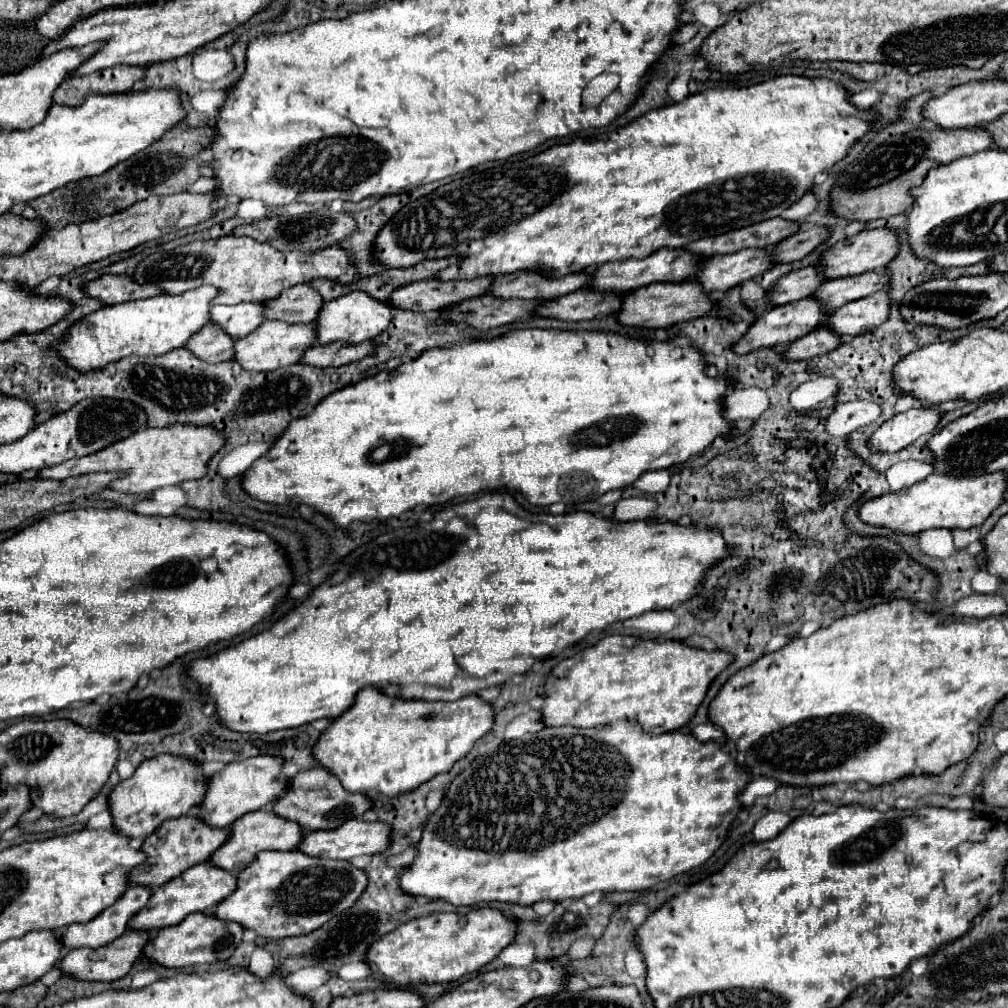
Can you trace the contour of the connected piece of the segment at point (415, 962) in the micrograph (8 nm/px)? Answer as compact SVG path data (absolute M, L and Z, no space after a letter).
M474 907L466 915L460 913L432 913L412 919L368 949L368 965L372 979L390 985L410 983L446 983L458 981L466 973L474 973L494 961L502 949L514 943L518 921L492 907Z

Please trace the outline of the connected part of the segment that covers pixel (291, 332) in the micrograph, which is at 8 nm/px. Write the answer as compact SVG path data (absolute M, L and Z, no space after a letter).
M264 321L248 337L236 341L236 361L248 371L272 371L278 367L288 367L304 357L304 349L316 345L316 321L308 325L288 325L284 321Z

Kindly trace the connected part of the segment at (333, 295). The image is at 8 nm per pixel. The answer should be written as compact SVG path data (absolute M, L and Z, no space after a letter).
M318 279L318 281L312 281L310 283L322 297L324 297L324 301L330 301L330 299L338 299L340 295L344 295L344 293L348 293L350 291L350 287L348 285L340 285L340 283L336 283L336 281L324 281L324 279Z

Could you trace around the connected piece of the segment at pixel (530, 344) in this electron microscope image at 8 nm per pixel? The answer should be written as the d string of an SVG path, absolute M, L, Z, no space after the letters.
M522 329L510 331L502 337L466 341L460 345L448 345L438 349L426 349L418 359L404 363L392 371L384 369L372 379L362 379L356 385L342 387L324 397L320 405L306 417L294 419L292 425L280 435L270 453L254 461L244 473L244 489L266 503L286 503L290 497L294 503L306 503L316 511L328 515L336 525L346 527L352 521L372 521L398 517L416 505L440 505L456 497L468 497L478 491L490 491L508 487L522 491L532 505L548 507L552 503L566 503L574 507L578 503L596 501L600 495L612 489L632 485L644 471L668 469L700 455L712 445L716 437L726 437L732 431L732 421L724 417L726 391L734 387L734 379L726 373L710 377L706 373L708 361L696 347L674 347L670 341L646 341L632 339L614 331L558 331L558 329Z

